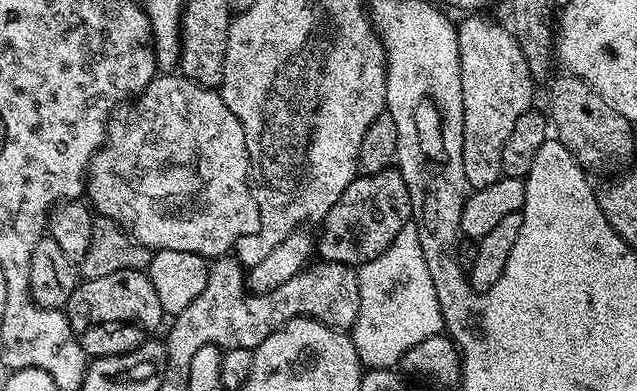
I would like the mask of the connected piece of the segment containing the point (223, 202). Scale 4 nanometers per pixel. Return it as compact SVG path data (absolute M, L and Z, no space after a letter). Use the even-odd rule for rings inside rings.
M178 73L155 74L153 81L137 96L137 103L138 115L126 124L115 122L108 134L114 138L114 155L118 155L118 171L122 171L122 179L126 179L126 191L130 191L134 207L138 207L141 245L149 249L187 251L203 257L222 257L233 252L242 235L255 235L261 225L250 185L252 164L241 121L224 105L217 90L201 87ZM158 199L166 199L166 203L170 203L170 199L178 199L178 203L186 199L186 203L190 203L190 215L158 215Z

